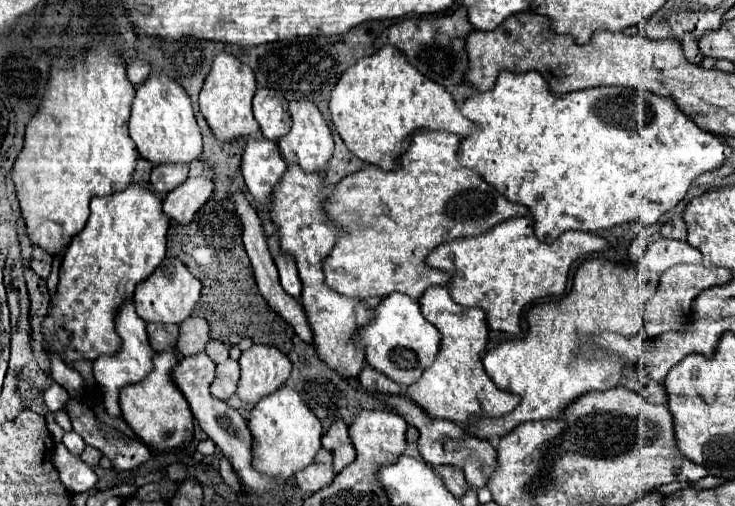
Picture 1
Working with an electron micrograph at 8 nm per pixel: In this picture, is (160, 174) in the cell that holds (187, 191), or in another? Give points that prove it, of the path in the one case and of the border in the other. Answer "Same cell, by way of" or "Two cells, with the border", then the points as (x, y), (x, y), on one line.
Two cells, with the border (162, 196), (168, 194), (168, 192), (171, 192), (176, 186), (179, 186), (189, 178)

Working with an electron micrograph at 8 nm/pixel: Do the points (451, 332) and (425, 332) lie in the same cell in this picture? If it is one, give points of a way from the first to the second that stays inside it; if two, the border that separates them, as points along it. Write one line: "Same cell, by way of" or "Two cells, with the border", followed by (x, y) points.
Two cells, with the border (404, 388), (417, 382), (422, 377), (422, 374), (436, 361), (441, 348), (441, 332), (434, 324), (426, 320), (426, 317), (422, 314), (419, 301)

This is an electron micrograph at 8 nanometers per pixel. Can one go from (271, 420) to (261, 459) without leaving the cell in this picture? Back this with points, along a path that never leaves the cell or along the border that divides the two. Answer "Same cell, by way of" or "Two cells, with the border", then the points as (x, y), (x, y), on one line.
Same cell, by way of (263, 438)

